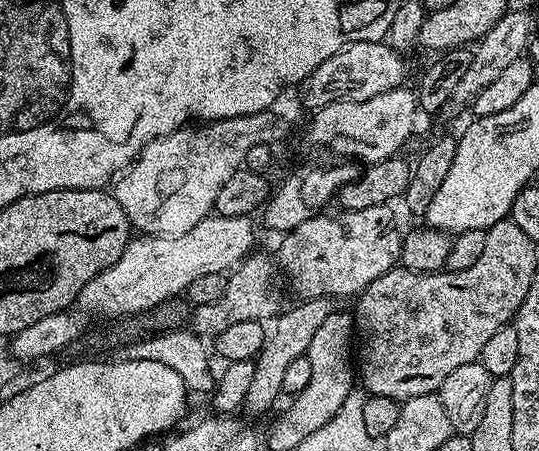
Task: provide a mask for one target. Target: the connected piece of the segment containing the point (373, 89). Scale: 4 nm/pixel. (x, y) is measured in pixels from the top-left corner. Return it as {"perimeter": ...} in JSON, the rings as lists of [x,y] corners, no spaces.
{"perimeter":[[[386,41],[354,42],[344,46],[329,56],[329,60],[325,60],[325,64],[318,66],[302,83],[303,102],[308,106],[308,111],[314,112],[334,102],[373,100],[373,96],[381,96],[381,92],[398,90],[407,78],[407,66],[403,58],[404,55],[391,49]]]}

